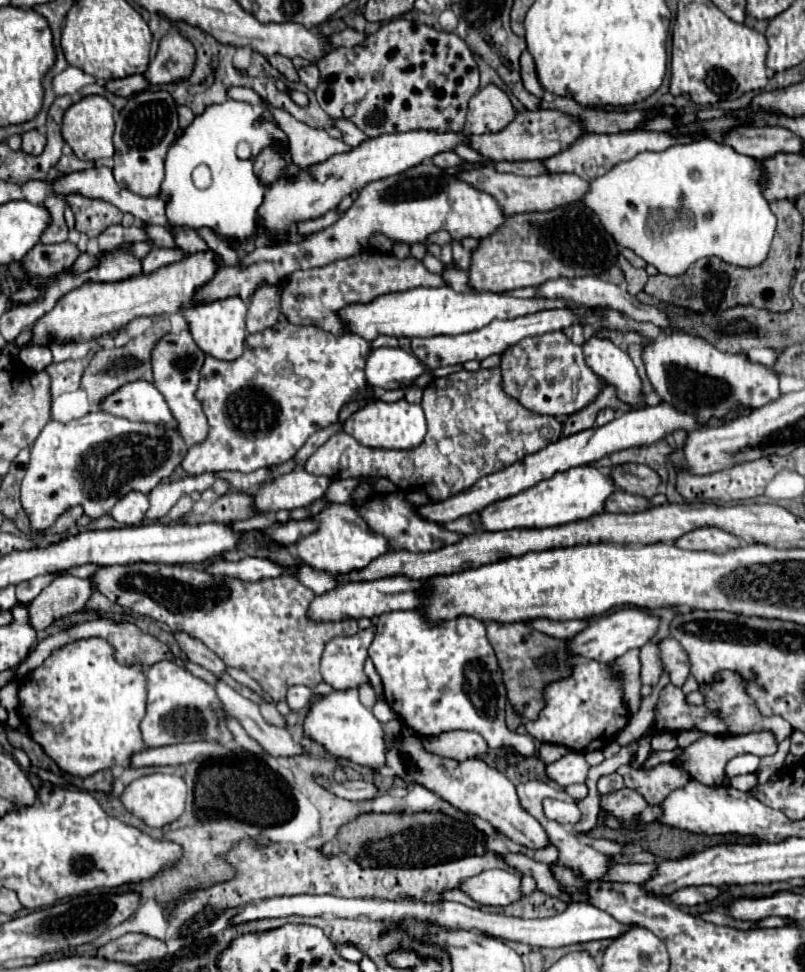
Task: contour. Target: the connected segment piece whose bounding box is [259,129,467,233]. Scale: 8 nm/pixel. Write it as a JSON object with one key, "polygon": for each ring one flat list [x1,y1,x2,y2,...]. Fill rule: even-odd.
{"polygon":[[409,131,409,133,391,133,379,135,375,139,367,139,353,147,347,153,331,155,323,163,315,163,303,167,303,173,295,177,295,181,277,179,271,189,267,189,267,197,263,197,263,205,259,207,259,219,263,221,263,229,267,233,279,233,293,227,299,221,309,221,321,217,323,213,335,209,345,195,351,191,359,191,371,181,379,181,397,173,403,173,419,163,431,161,433,155,441,151,451,151,455,145,467,145,467,133,437,133,437,131],[311,173,311,177,307,177]]}

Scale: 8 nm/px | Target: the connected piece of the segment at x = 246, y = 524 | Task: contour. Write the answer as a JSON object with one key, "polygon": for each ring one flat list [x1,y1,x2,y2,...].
{"polygon":[[255,514,247,520,235,521,231,524,233,530,242,530,243,532,251,530,264,530,273,524,273,520,263,514]]}

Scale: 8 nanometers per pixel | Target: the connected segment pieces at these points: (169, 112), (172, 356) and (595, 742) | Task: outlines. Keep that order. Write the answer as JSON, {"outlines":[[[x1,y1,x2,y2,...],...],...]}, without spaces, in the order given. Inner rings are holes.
{"outlines":[[[141,91,129,97,123,111,117,115,117,127,113,135,113,175,119,185,141,197,157,197,165,177,165,155,175,139,177,105,167,91]],[[185,329,181,333,165,333,151,351,151,365,153,365,153,385,161,391,161,395,167,399,167,405,173,413,173,417,179,421,179,433,183,435,183,441,187,447,201,443,207,437,207,419,201,407,201,401,195,397,195,389,199,387,199,373,205,361,205,353,197,347,191,333]],[[582,659,573,662,571,675,545,687,545,709,537,721,527,721,527,733,541,743,559,743,579,753,603,749,627,725,629,711,623,703,619,679,611,679,607,665]]]}

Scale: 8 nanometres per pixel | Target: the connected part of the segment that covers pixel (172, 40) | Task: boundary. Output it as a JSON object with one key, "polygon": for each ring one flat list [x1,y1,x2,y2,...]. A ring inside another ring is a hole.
{"polygon":[[169,23,167,33,159,41,159,51,155,59,149,63,145,77,153,85,179,83,191,77,191,69,195,65,195,47,187,37,179,33,179,29]]}

